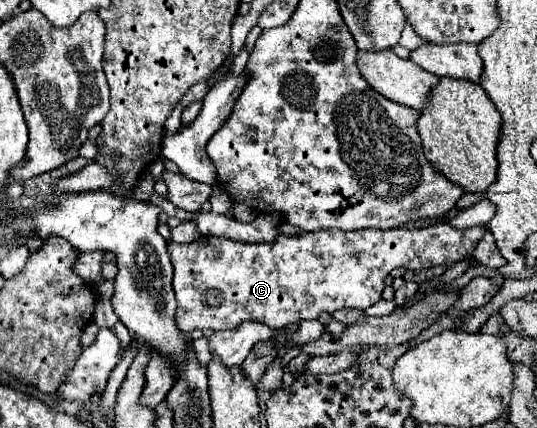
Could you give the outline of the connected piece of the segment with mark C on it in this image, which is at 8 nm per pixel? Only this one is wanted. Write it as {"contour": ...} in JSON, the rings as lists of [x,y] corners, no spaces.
{"contour":[[[446,222],[420,228],[420,230],[316,230],[302,236],[280,236],[274,242],[250,244],[230,238],[202,236],[190,244],[168,242],[168,252],[174,266],[174,292],[176,292],[176,324],[184,334],[192,330],[234,330],[244,320],[258,320],[270,328],[286,328],[300,320],[318,318],[320,312],[336,312],[342,308],[366,310],[380,300],[384,290],[384,278],[394,268],[424,270],[432,266],[452,266],[460,260],[472,258],[476,242],[484,238],[488,226],[456,230]]]}

